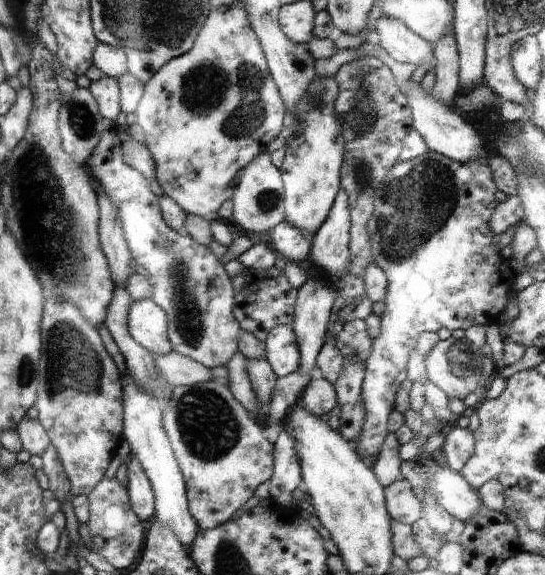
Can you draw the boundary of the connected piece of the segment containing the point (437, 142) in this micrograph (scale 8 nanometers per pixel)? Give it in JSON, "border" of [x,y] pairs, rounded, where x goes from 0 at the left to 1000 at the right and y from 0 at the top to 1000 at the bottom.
{"border":[[[754,136],[739,148],[743,165],[749,165],[750,179],[758,188],[758,224],[772,233],[780,243],[785,263],[815,270],[831,280],[842,282],[894,282],[892,264],[883,237],[872,230],[872,223],[855,212],[844,195],[833,186],[811,181],[787,158],[774,157],[772,146],[761,148]]]}

